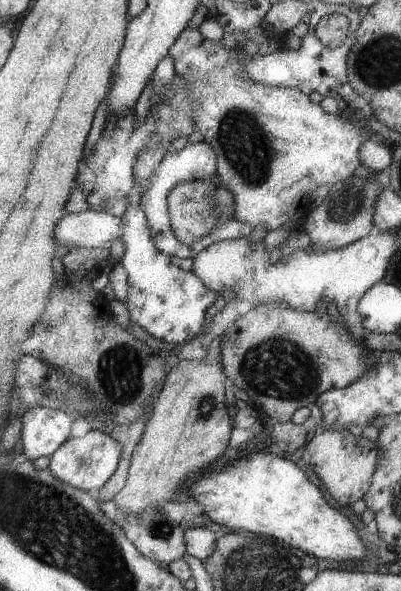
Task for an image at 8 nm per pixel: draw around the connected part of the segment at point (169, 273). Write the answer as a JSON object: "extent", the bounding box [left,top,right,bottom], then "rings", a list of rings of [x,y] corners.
{"extent":[121,207,218,344],"rings":[[[141,207],[125,213],[122,218],[126,221],[121,240],[125,244],[125,253],[121,259],[128,274],[127,306],[130,310],[131,322],[139,324],[149,336],[163,340],[169,344],[183,344],[189,339],[203,322],[208,321],[208,315],[218,307],[218,299],[212,290],[209,290],[191,271],[183,271],[178,262],[171,263],[170,256],[162,253],[152,241],[150,230]]]}

